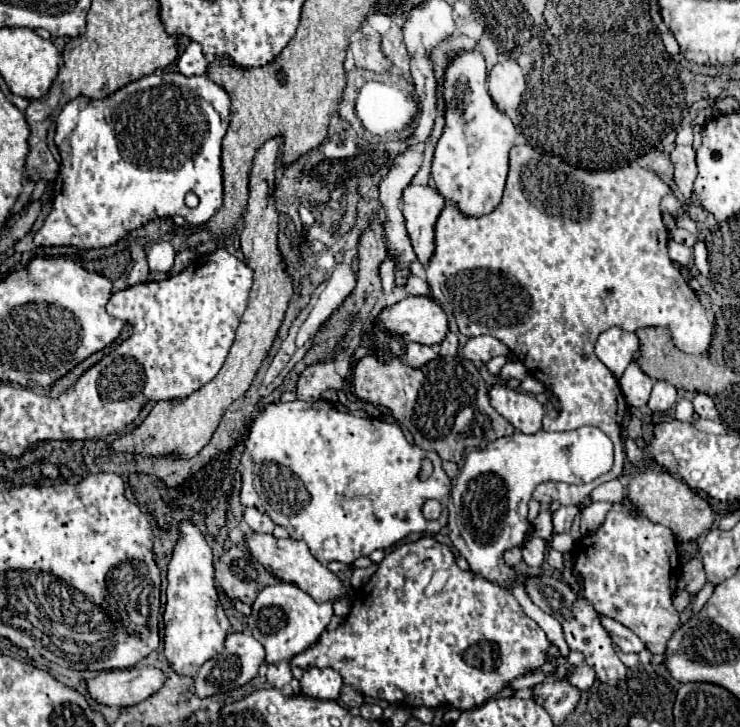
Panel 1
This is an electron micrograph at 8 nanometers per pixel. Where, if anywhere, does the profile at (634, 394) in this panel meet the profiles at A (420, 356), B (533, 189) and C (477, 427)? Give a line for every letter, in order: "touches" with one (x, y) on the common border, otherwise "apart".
A: apart
B: touches (623, 394)
C: apart

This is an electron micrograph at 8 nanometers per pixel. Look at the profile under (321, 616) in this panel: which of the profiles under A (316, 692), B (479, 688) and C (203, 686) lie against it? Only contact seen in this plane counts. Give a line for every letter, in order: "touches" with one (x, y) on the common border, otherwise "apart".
A: apart
B: touches (309, 646)
C: touches (260, 644)

